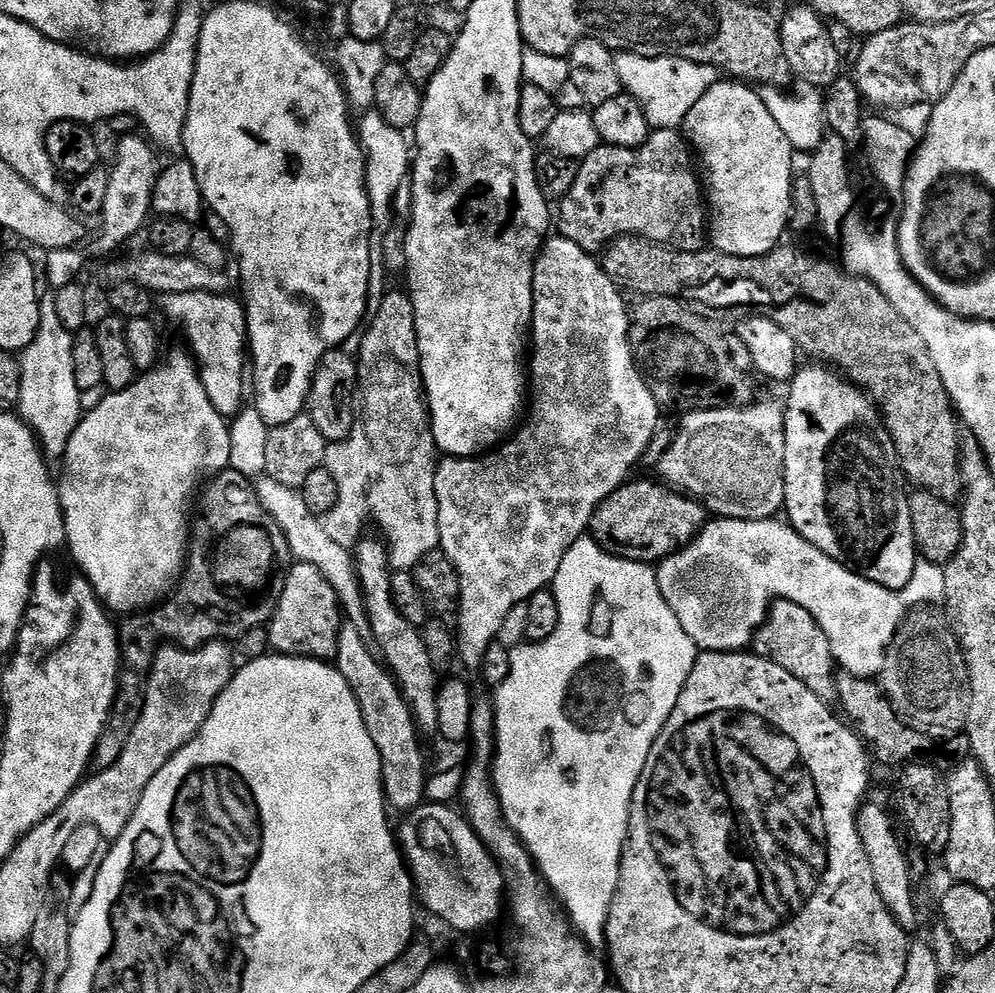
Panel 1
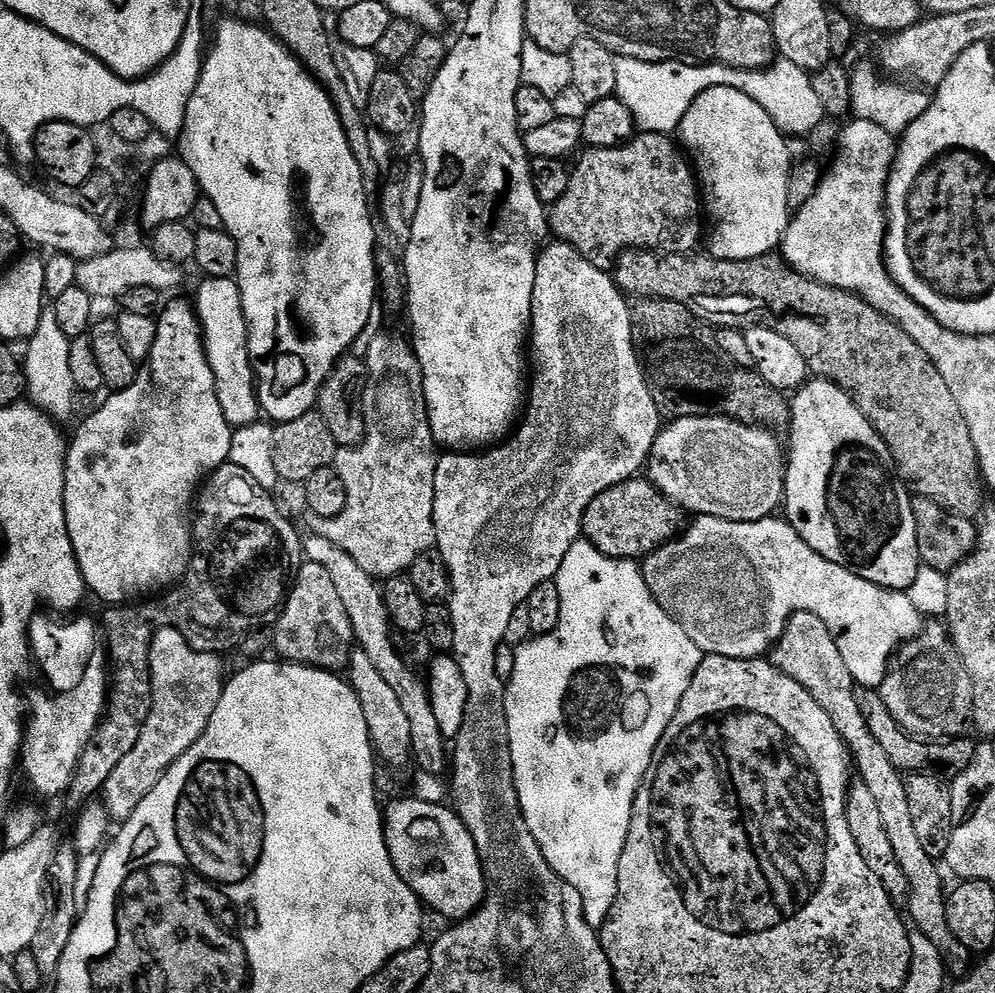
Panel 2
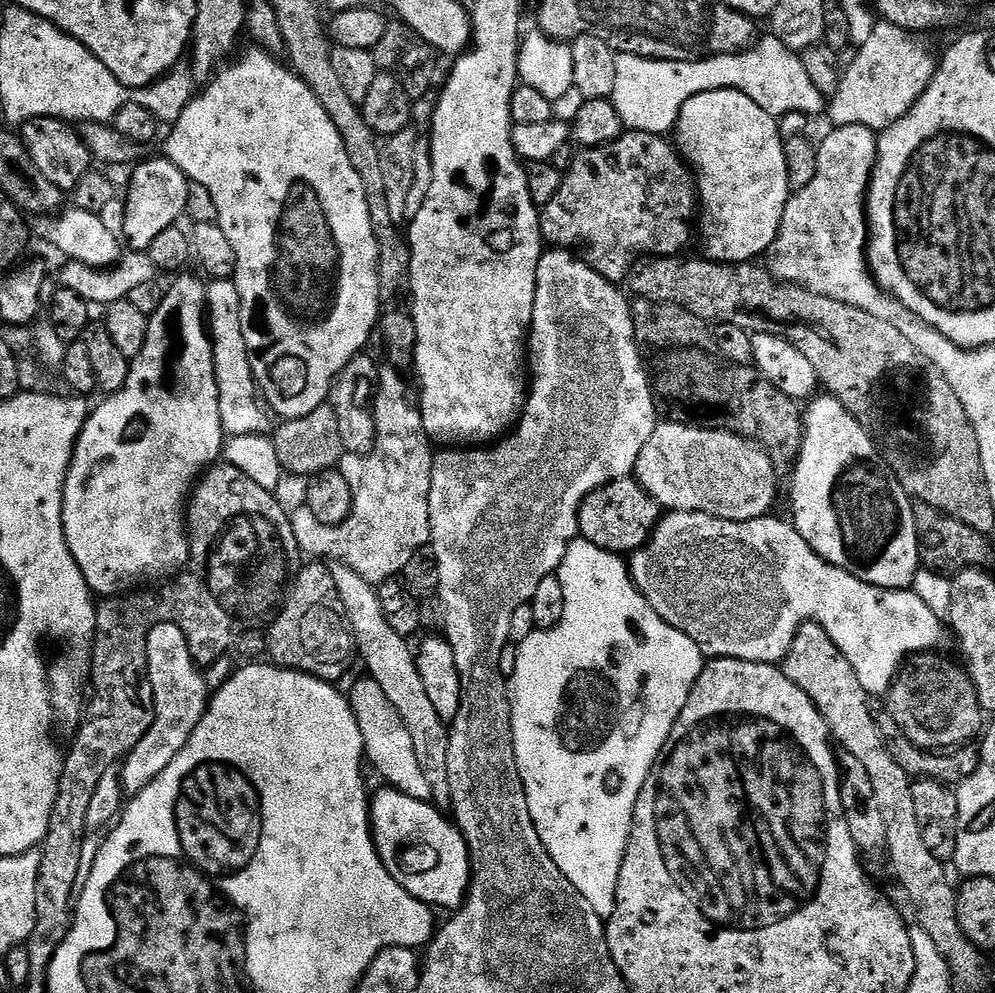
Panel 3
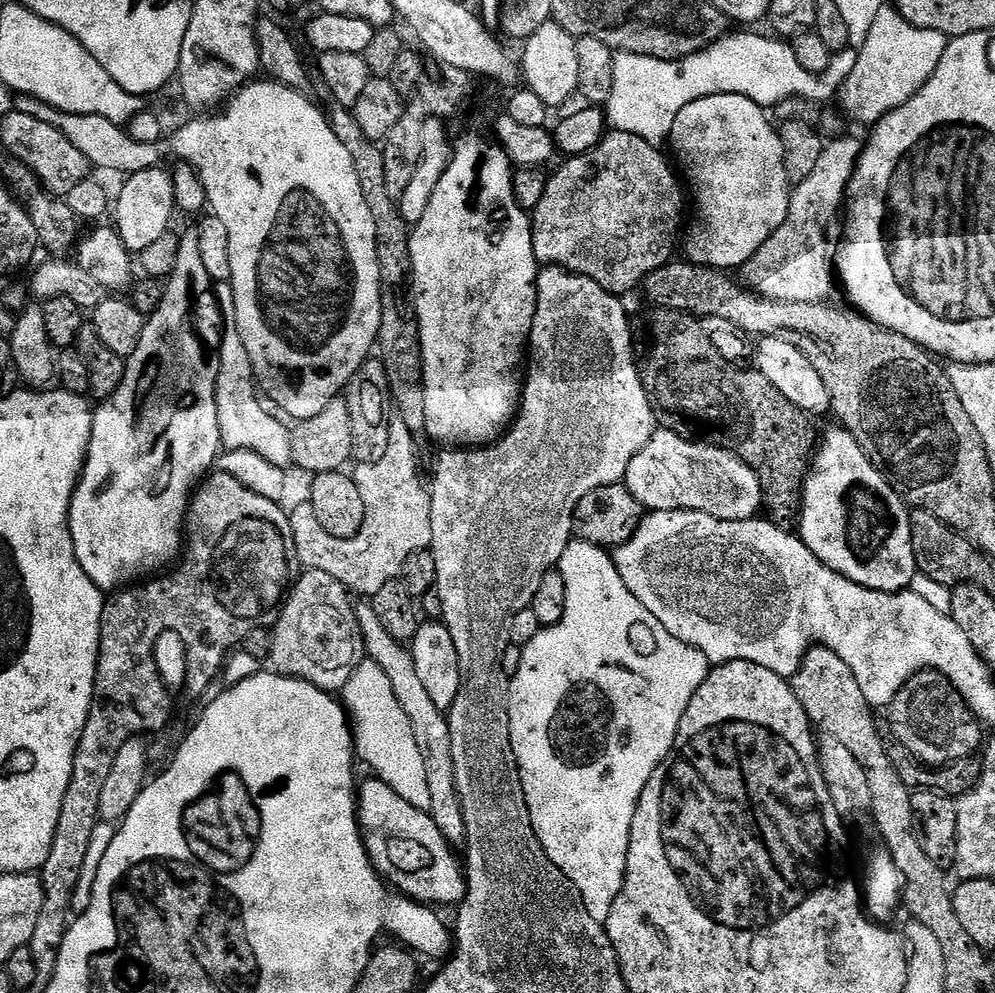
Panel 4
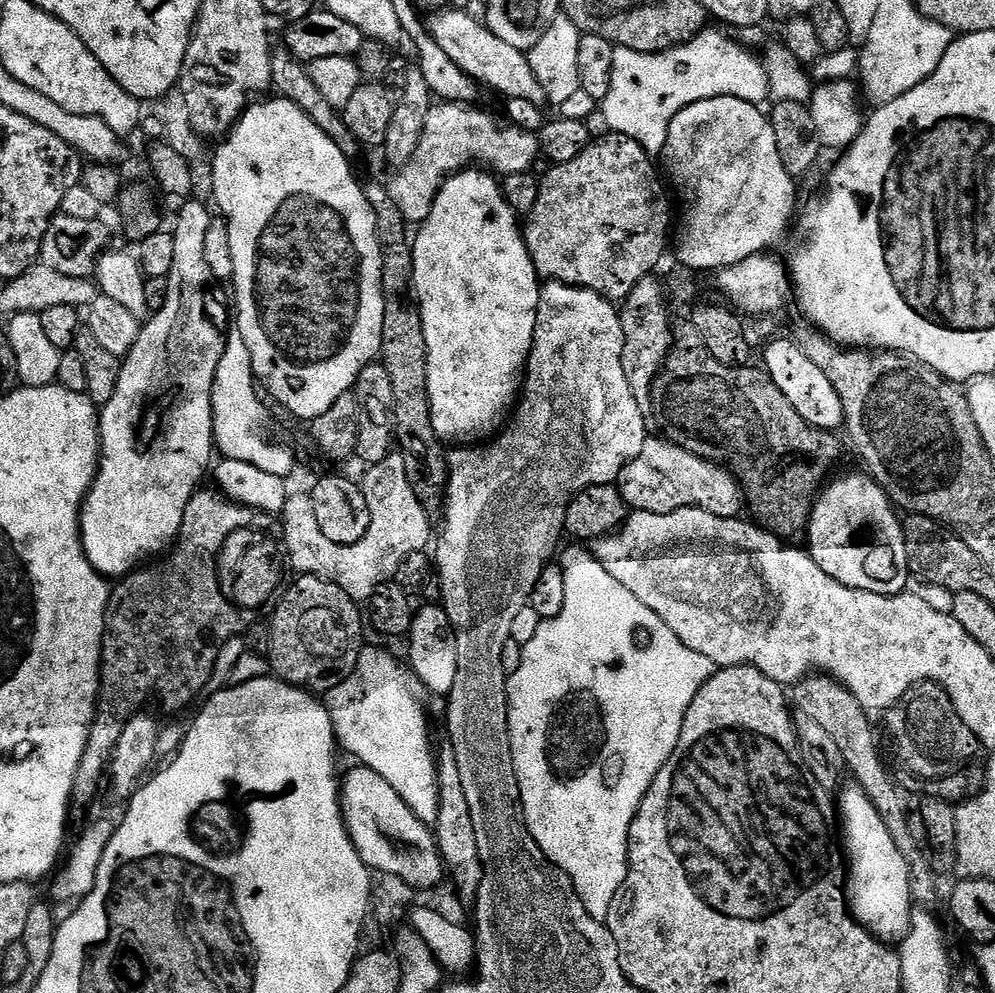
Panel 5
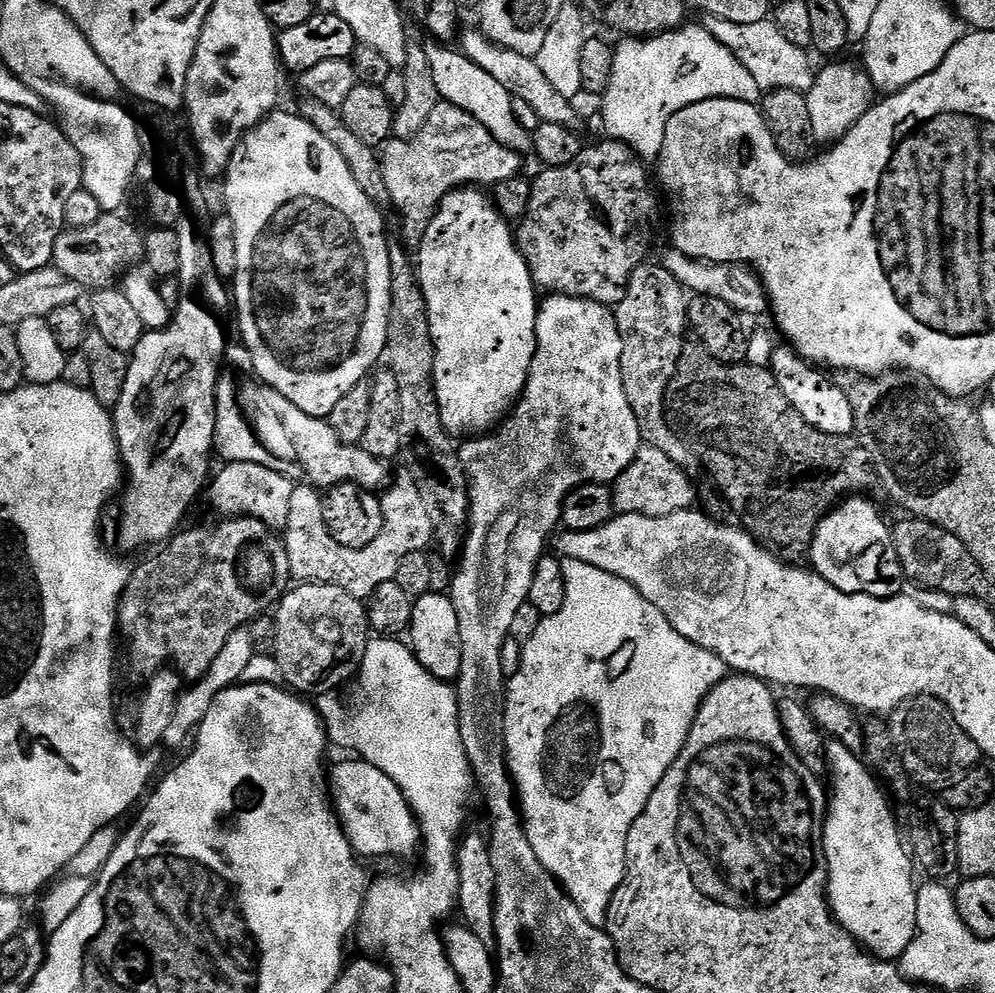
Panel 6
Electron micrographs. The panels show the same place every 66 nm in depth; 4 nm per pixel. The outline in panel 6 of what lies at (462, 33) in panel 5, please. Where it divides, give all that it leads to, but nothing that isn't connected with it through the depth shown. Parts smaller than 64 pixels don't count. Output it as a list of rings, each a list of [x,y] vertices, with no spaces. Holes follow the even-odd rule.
[[[473,30],[459,37],[458,44],[465,56],[468,56],[470,61],[476,63],[492,74],[496,82],[506,86],[506,90],[513,97],[522,98],[538,114],[540,121],[546,124],[567,124],[575,125],[578,116],[574,112],[574,107],[571,106],[570,100],[562,94],[558,94],[558,90],[554,90],[554,86],[550,86],[550,82],[546,79],[546,74],[542,74],[542,70],[538,66],[538,62],[531,56],[523,56],[514,50],[506,50],[499,48],[498,45],[489,40],[483,32]]]

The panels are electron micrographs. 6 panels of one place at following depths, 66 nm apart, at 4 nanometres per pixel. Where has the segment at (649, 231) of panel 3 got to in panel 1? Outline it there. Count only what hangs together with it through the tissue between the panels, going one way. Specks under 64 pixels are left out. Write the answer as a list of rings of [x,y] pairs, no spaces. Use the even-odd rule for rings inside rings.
[[[675,128],[655,129],[648,141],[637,148],[595,148],[579,161],[574,186],[570,186],[570,194],[559,201],[559,235],[589,250],[603,249],[618,236],[635,236],[661,246],[691,249],[695,240],[706,236],[706,200],[697,173],[696,176],[692,173],[692,164],[694,168],[689,145]]]

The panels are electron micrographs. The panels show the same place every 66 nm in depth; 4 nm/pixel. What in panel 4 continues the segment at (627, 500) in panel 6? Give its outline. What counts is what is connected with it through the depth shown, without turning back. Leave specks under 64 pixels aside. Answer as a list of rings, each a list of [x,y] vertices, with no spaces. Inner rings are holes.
[[[663,430],[655,432],[650,442],[646,442],[646,446],[634,454],[622,483],[648,512],[694,510],[719,520],[751,520],[761,511],[764,502],[760,475],[746,466],[746,462],[742,462],[742,458],[738,458],[727,446],[693,440]]]

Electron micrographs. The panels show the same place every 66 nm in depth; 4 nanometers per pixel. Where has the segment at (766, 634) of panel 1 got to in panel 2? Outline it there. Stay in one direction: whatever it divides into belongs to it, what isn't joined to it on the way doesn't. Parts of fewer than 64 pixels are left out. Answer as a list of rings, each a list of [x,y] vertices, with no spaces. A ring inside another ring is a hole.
[[[793,612],[784,625],[784,633],[770,649],[770,662],[782,674],[794,678],[798,686],[802,686],[830,714],[830,722],[834,722],[834,730],[844,739],[844,745],[848,747],[851,763],[858,771],[858,778],[870,786],[874,793],[874,799],[878,801],[878,810],[882,814],[882,826],[886,826],[886,834],[890,843],[894,846],[894,854],[898,858],[898,866],[902,868],[902,874],[906,876],[908,883],[907,915],[912,915],[911,923],[915,931],[922,933],[940,951],[940,958],[949,969],[956,974],[963,974],[970,967],[970,953],[958,938],[950,930],[950,922],[946,922],[946,887],[940,881],[940,872],[936,869],[937,861],[926,850],[922,850],[918,834],[914,831],[914,822],[910,818],[910,804],[906,802],[905,777],[886,758],[882,746],[870,734],[870,728],[866,726],[866,720],[862,714],[858,702],[857,693],[852,692],[854,681],[850,670],[846,670],[846,662],[842,662],[842,654],[838,654],[838,646],[826,630],[826,622],[818,618],[818,614],[809,612]]]

